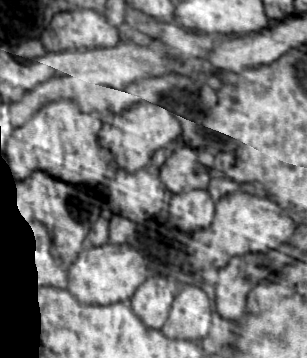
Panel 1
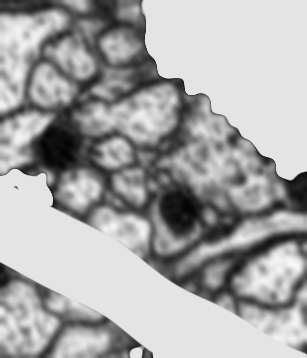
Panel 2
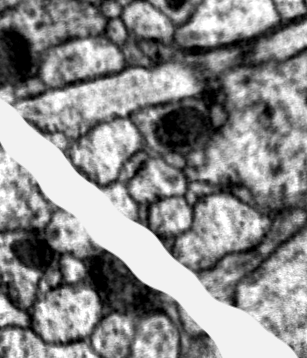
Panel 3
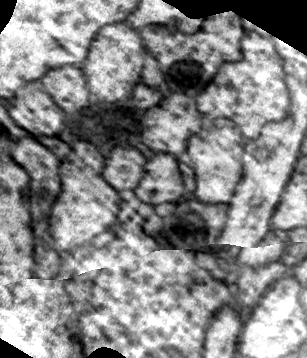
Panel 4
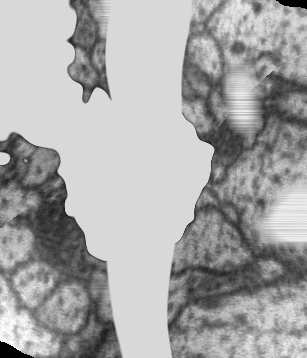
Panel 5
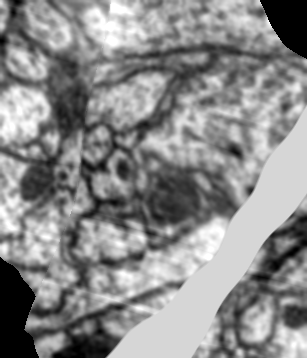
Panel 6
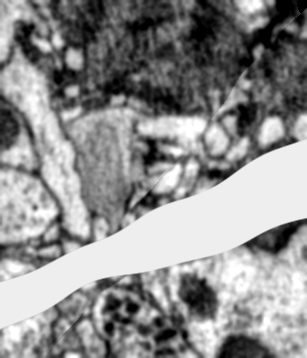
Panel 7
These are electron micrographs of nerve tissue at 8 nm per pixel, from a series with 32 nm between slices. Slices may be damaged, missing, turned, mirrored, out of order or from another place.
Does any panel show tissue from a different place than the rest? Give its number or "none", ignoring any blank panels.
7

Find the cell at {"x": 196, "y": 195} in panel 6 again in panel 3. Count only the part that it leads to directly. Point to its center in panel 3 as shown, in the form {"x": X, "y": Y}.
{"x": 181, "y": 127}

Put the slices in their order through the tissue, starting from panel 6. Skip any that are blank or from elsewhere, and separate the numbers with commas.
6, 3, 4, 5, 1, 2

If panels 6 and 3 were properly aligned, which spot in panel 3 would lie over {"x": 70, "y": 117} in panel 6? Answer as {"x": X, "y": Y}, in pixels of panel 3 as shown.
{"x": 103, "y": 267}

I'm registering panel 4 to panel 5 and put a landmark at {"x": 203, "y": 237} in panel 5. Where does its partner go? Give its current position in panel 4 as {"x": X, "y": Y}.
{"x": 90, "y": 198}

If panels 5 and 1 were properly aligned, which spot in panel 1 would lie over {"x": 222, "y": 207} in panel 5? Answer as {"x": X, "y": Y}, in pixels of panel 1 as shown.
{"x": 246, "y": 187}

